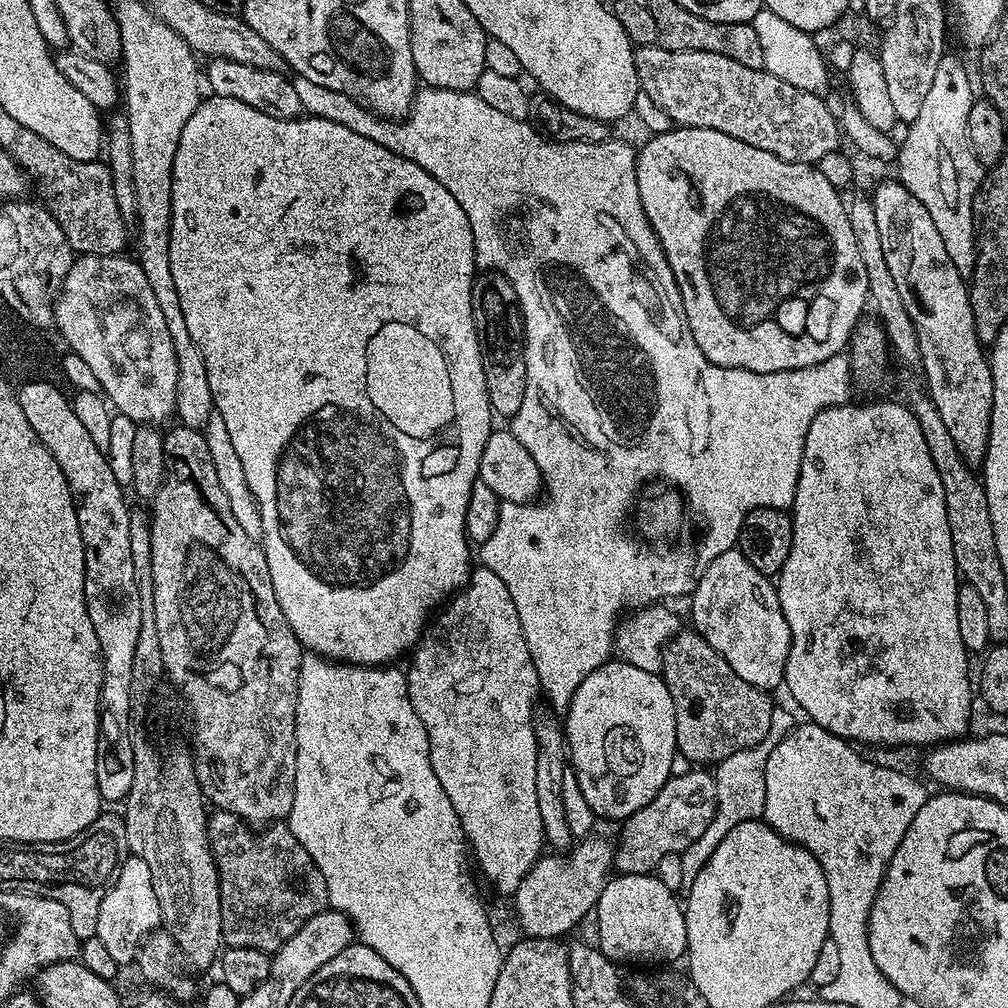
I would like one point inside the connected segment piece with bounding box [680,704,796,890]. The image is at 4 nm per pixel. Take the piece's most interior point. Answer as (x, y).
(740, 782)

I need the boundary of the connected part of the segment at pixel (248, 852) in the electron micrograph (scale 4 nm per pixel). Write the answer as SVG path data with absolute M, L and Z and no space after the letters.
M228 813L224 820L216 820L216 828L220 828L220 856L224 856L224 872L228 872L228 876L252 876L252 892L220 892L222 912L228 912L228 928L222 928L222 934L228 932L224 944L229 940L232 940L229 948L256 944L254 950L274 954L299 930L301 924L329 907L326 878L322 878L322 870L314 866L314 858L300 847L298 838L294 838L287 823L269 824L260 831L249 830L239 816Z

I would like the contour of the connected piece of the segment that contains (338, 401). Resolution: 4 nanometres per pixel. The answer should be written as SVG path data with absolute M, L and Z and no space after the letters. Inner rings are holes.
M209 95L201 99L194 114L190 114L186 126L182 126L182 138L178 138L178 150L174 153L170 270L174 273L178 302L186 314L186 330L190 330L190 338L194 338L198 350L202 350L202 362L206 362L206 378L210 378L213 409L222 418L222 422L226 422L230 442L234 442L234 451L238 453L242 470L246 474L246 486L250 486L250 494L262 514L262 547L266 554L266 566L270 570L270 582L274 586L278 606L282 606L282 614L286 614L286 622L309 653L322 656L326 660L369 666L388 666L399 661L396 659L403 652L404 655L411 653L416 647L433 613L453 593L467 584L474 567L474 552L473 549L472 552L468 549L470 539L465 532L464 519L467 516L471 488L480 474L486 438L490 438L490 434L494 431L492 424L494 413L490 406L490 398L486 394L486 374L482 370L482 354L478 346L478 334L472 313L472 281L477 275L478 265L474 254L474 230L470 230L470 218L466 218L466 210L462 210L462 206L458 206L458 198L454 198L454 194L450 194L450 190L446 190L446 186L442 186L438 178L426 174L426 170L422 170L418 162L410 162L410 158L402 158L386 150L386 146L378 146L378 142L362 134L354 134L354 130L346 130L346 126L338 126L338 122L330 122L326 118L307 114L301 114L295 120L270 118L270 114L262 114L262 110L254 110L254 106L238 102L238 98ZM404 200L408 200L409 212L400 212Z

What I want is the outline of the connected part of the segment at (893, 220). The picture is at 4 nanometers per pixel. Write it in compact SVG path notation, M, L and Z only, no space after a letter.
M884 180L873 192L870 192L874 208L875 221L882 238L882 251L886 256L887 269L898 286L899 297L906 308L914 330L917 331L918 345L921 351L922 377L928 385L926 391L934 402L938 414L946 430L950 430L950 438L954 438L954 446L958 446L958 454L967 464L980 466L984 463L988 435L990 434L990 414L994 398L994 382L992 381L992 365L986 355L985 345L981 344L974 326L974 310L970 310L970 294L968 280L950 262L950 253L938 235L937 228L922 206L919 195L912 192L904 184L896 180Z

